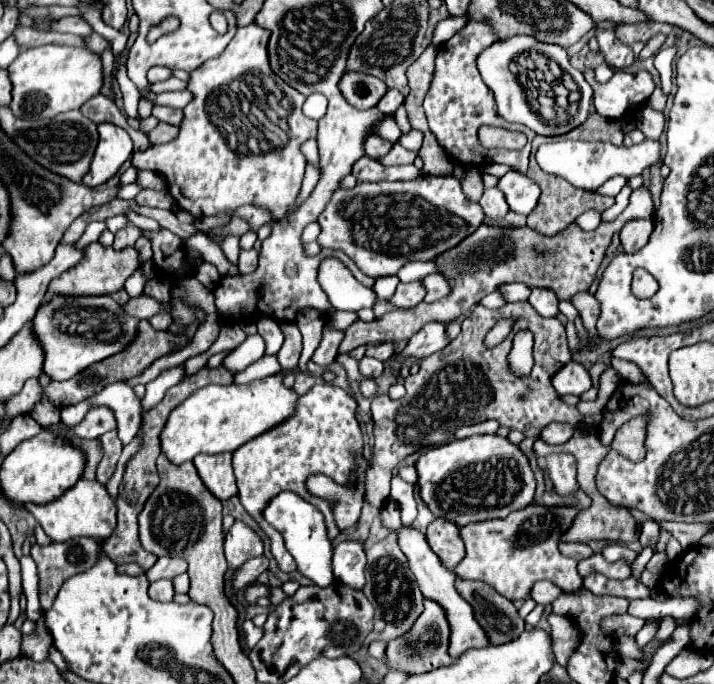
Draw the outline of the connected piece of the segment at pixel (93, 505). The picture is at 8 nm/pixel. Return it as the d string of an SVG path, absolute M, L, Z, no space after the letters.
M78 480L74 488L70 488L60 500L54 500L50 504L40 504L40 506L26 506L38 524L44 528L44 532L54 540L54 542L66 542L72 538L94 538L94 540L104 540L108 538L114 528L116 528L116 504L110 492L106 490L104 484L98 480Z

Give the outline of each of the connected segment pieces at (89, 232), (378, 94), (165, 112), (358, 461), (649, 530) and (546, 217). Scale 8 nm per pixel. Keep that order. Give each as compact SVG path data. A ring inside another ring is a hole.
M90 222L90 224L86 226L86 230L84 230L84 234L80 236L80 240L76 242L76 246L78 246L78 248L86 248L90 242L98 240L98 236L100 236L104 230L106 230L106 224L104 224L104 222Z
M358 72L346 74L340 80L340 92L358 110L374 108L386 90L388 90L388 86L380 78L364 76Z
M168 106L154 108L152 116L156 116L160 122L166 122L166 124L172 124L172 126L180 126L182 120L184 120L184 112L182 110L174 110L174 108L168 108Z
M360 454L354 458L354 470L350 472L352 480L348 484L336 484L332 478L324 474L310 474L306 480L306 488L312 496L328 500L332 504L334 522L340 530L356 526L364 502L364 474L368 468L368 460Z
M646 520L640 528L642 528L640 544L642 546L650 546L654 550L656 544L658 544L658 538L660 538L660 526L656 522L652 522L652 520Z
M536 136L536 138L532 140L530 166L528 166L528 172L526 172L528 178L532 178L532 180L540 186L540 190L542 190L536 208L528 214L528 228L532 228L532 230L536 230L536 232L540 232L540 234L544 234L544 236L554 236L554 234L566 230L566 228L574 222L574 218L578 218L578 216L584 214L586 210L604 212L604 210L606 210L606 200L614 200L614 198L600 196L600 194L596 194L596 192L586 192L586 190L580 190L580 188L574 188L574 186L568 184L564 178L554 176L554 174L546 174L546 172L538 166L538 162L536 162L536 150L538 150L538 146L544 144L544 142L548 142L546 136Z

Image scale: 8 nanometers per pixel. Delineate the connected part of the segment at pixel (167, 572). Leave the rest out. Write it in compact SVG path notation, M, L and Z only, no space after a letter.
M158 558L158 562L146 572L150 582L156 582L160 578L176 578L178 574L184 574L188 568L186 560L182 558Z

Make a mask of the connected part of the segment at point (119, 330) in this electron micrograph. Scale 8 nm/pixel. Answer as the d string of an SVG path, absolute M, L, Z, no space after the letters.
M54 294L38 306L32 318L32 332L44 350L44 372L52 380L68 380L90 364L124 350L136 336L136 324L138 320L124 316L120 304L110 296Z

